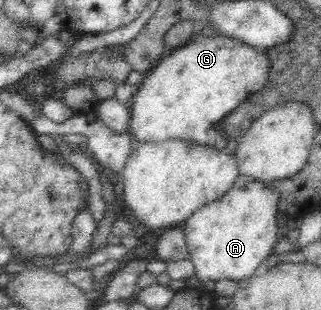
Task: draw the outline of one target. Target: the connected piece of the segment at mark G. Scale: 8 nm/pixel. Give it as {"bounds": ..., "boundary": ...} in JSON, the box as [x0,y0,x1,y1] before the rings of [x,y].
{"bounds":[128,37,269,150],"boundary":[[[226,37],[190,40],[189,43],[169,51],[156,67],[144,73],[144,81],[137,85],[130,106],[128,133],[134,142],[140,144],[158,145],[164,140],[182,140],[204,148],[224,150],[226,138],[216,130],[216,125],[220,125],[220,121],[230,115],[249,95],[264,87],[269,70],[267,56],[260,49],[243,45],[240,41]]]}

